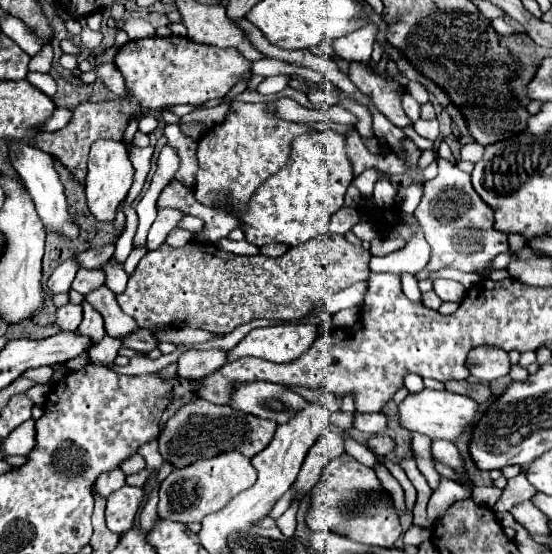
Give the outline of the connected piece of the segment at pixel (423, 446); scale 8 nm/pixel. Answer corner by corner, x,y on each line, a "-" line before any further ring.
413,433
413,447
415,447
415,459
417,459
417,467
423,473
423,477
427,479
429,487
435,491
439,485
439,473
433,467
431,461
431,439
419,433

